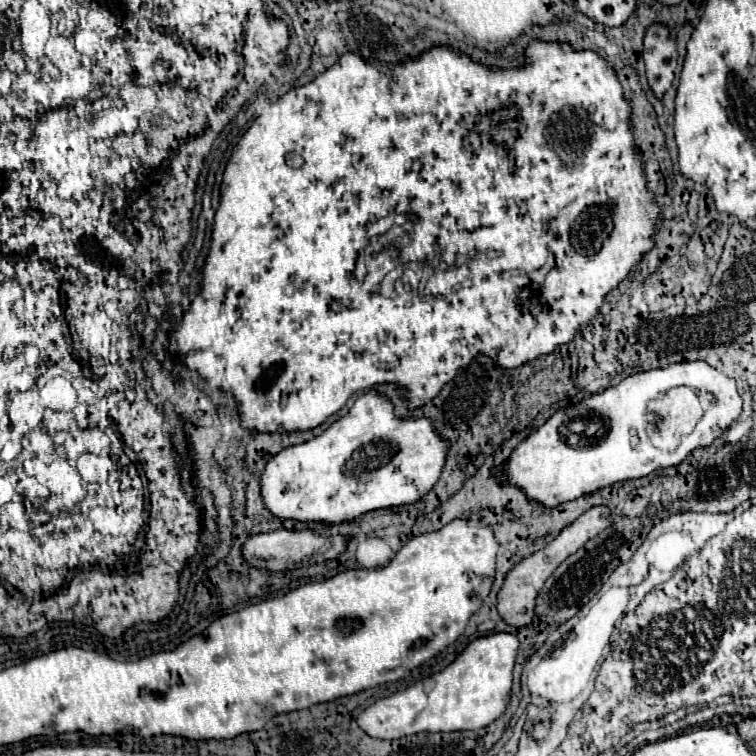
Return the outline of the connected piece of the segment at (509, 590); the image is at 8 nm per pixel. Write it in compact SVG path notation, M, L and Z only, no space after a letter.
M594 506L590 510L586 510L578 520L574 520L574 524L568 524L546 548L534 552L532 556L524 558L520 564L516 564L504 578L504 584L498 592L498 614L500 618L514 626L514 628L520 628L520 626L526 626L532 622L532 616L534 616L534 600L536 600L536 594L540 592L540 588L544 586L546 578L560 566L560 562L564 562L570 554L574 554L578 548L582 548L590 538L594 538L598 532L602 532L604 528L608 528L612 524L612 514L606 506Z

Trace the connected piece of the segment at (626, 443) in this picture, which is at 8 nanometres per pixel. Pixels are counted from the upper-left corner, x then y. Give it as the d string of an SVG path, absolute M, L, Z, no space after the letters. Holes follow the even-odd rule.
M682 362L638 372L600 394L554 412L492 472L498 484L516 486L530 502L554 508L604 486L680 464L692 450L710 446L714 438L740 416L740 412L742 398L736 392L734 380L706 362ZM678 386L686 386L696 394L706 392L712 398L708 408L700 408L696 414L650 408L652 400L662 398L668 390Z

